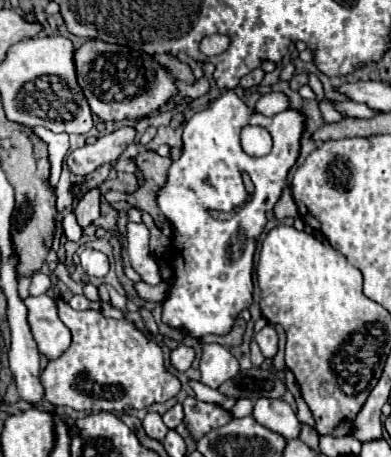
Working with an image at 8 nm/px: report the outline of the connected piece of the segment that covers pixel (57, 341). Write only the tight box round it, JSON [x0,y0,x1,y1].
[25,295,71,359]

